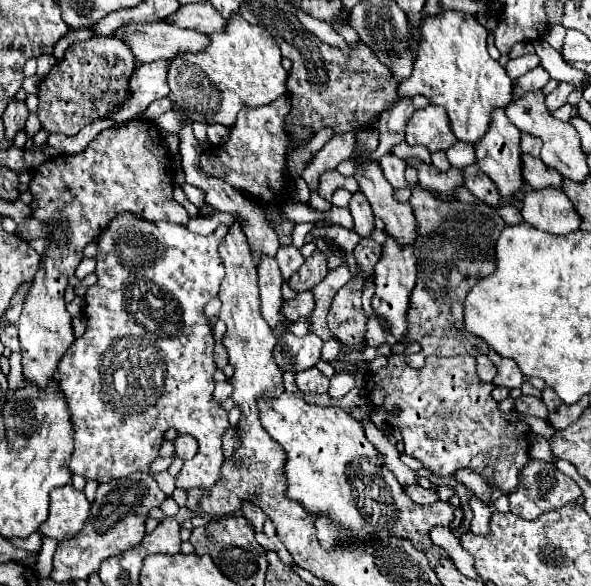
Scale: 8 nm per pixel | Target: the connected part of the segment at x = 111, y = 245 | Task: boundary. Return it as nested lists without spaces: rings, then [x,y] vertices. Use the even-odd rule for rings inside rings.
[[[121,214],[121,218],[115,218],[99,236],[97,242],[97,270],[95,274],[99,276],[99,282],[95,286],[91,286],[85,294],[85,320],[87,320],[87,332],[77,338],[71,346],[71,350],[65,352],[65,356],[59,362],[59,392],[65,394],[65,400],[69,404],[69,412],[71,412],[71,424],[73,424],[73,456],[71,456],[71,464],[69,470],[71,474],[81,474],[83,478],[91,478],[99,484],[103,482],[111,482],[117,478],[127,478],[133,472],[149,472],[151,462],[159,456],[159,448],[163,444],[163,434],[169,428],[179,428],[183,430],[183,422],[187,422],[187,434],[191,434],[193,438],[197,438],[199,442],[199,454],[197,454],[197,486],[187,486],[187,488],[205,488],[205,486],[213,486],[219,480],[219,470],[223,464],[223,450],[221,450],[221,434],[229,428],[227,422],[227,412],[213,402],[213,372],[215,372],[215,364],[213,364],[213,336],[211,336],[211,322],[205,316],[203,308],[205,304],[215,298],[219,294],[219,286],[221,280],[225,276],[225,268],[223,268],[223,260],[219,256],[217,246],[221,244],[221,240],[227,234],[227,226],[221,224],[213,234],[209,236],[201,236],[201,234],[193,234],[189,232],[185,226],[177,226],[171,222],[141,222],[139,218],[133,218],[133,214]]]

